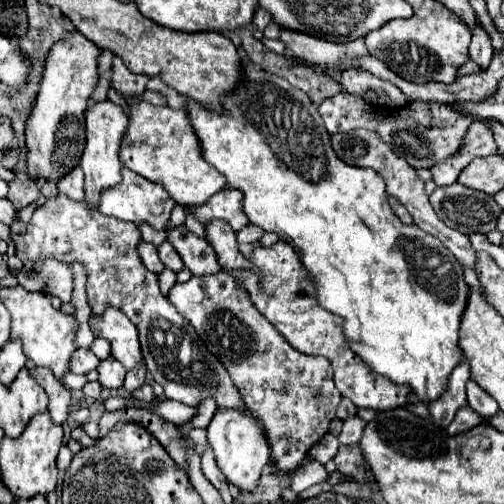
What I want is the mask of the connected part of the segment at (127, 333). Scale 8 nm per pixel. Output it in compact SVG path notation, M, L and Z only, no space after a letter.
M106 309L100 319L92 317L90 327L96 337L110 341L112 357L116 357L128 371L144 363L138 343L138 331L120 309Z

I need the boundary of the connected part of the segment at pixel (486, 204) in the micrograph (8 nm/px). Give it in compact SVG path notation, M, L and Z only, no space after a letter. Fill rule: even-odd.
M454 183L448 187L436 187L430 195L430 203L440 221L460 233L488 233L496 227L496 219L502 213L498 203L480 191L464 189ZM480 209L486 209L488 221L478 217Z

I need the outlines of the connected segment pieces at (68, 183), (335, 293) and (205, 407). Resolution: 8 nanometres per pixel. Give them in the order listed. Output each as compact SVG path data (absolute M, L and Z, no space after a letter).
M80 167L72 169L64 181L58 181L58 191L68 195L72 201L84 201L84 173Z
M246 65L244 67L244 81L242 85L226 95L224 99L224 113L216 115L208 109L204 109L202 105L188 101L188 115L192 121L192 127L196 129L196 135L200 137L202 143L202 155L204 159L214 165L222 175L226 175L228 179L228 187L232 189L240 189L244 193L244 213L248 215L250 223L260 225L264 231L272 231L280 237L280 241L286 241L288 245L294 247L294 251L300 255L300 261L304 265L304 269L310 273L312 283L316 287L316 301L320 307L328 309L330 313L338 315L344 319L342 323L342 331L346 337L348 347L374 371L380 373L384 377L388 377L394 383L400 385L408 385L422 403L430 403L436 401L448 385L448 377L452 373L454 367L460 365L462 361L462 349L458 345L458 329L460 329L460 321L462 315L466 311L468 305L468 283L464 281L464 267L460 265L460 261L456 261L456 257L452 257L452 253L448 253L448 249L444 249L444 245L440 245L440 241L436 241L436 237L420 231L416 225L404 225L390 209L388 205L388 195L386 195L386 185L384 181L378 177L378 173L374 169L362 169L362 167L350 167L344 161L340 161L332 147L330 147L330 135L324 129L322 117L318 115L318 107L308 99L308 95L296 87L292 87L286 79L268 73L260 67L254 65Z
M204 399L204 403L200 403L196 409L198 409L198 411L196 411L196 415L192 417L190 425L192 425L194 429L196 429L196 427L206 429L206 427L210 425L210 419L212 419L214 411L216 411L216 401L212 401L212 399Z

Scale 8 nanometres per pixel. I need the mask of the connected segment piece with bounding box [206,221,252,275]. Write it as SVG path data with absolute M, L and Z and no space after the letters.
M210 221L206 225L206 237L208 237L210 245L214 247L224 271L232 271L232 275L236 275L238 269L248 269L248 265L252 265L238 251L236 233L232 231L230 225L224 225L224 221Z

